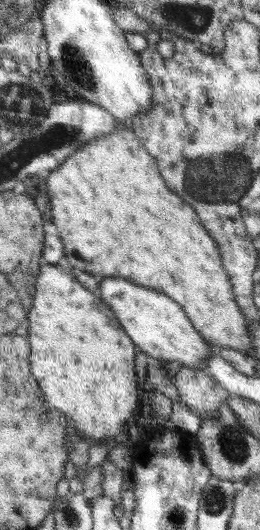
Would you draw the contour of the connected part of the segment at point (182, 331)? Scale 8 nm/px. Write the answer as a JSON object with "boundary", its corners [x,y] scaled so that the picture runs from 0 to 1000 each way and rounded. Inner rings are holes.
{"boundary":[[[400,523],[381,538],[392,568],[450,592],[469,621],[496,630],[515,651],[565,672],[627,679],[688,681],[700,692],[769,694],[808,668],[838,657],[800,647],[712,591],[708,579],[646,555],[485,530],[465,523]]]}

